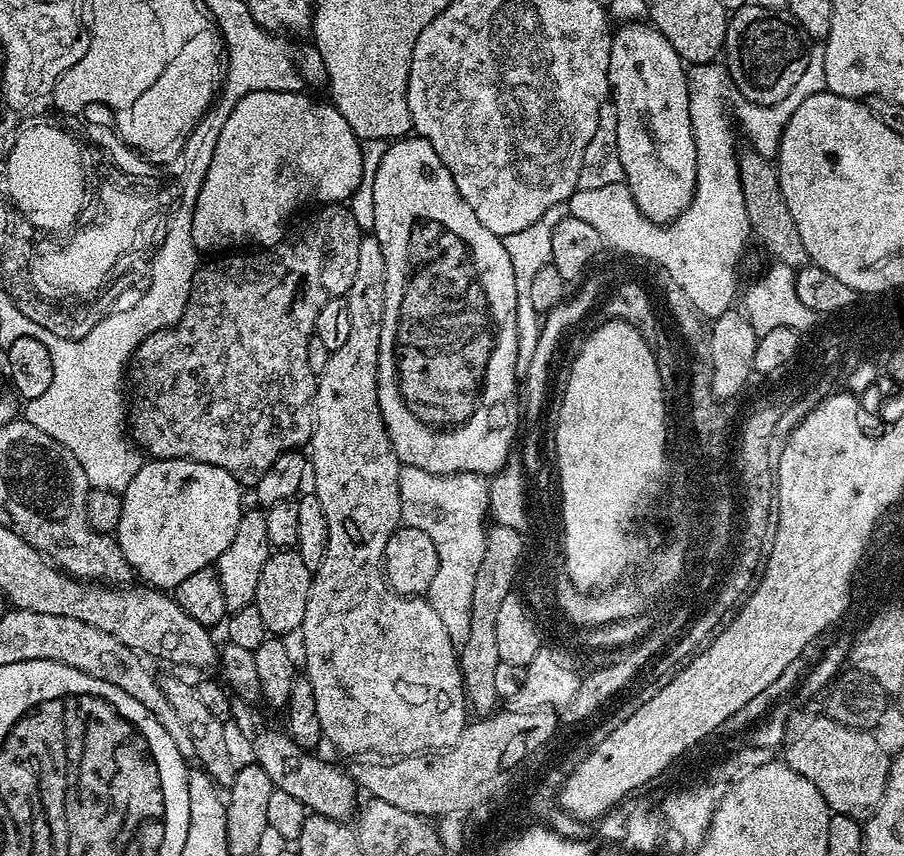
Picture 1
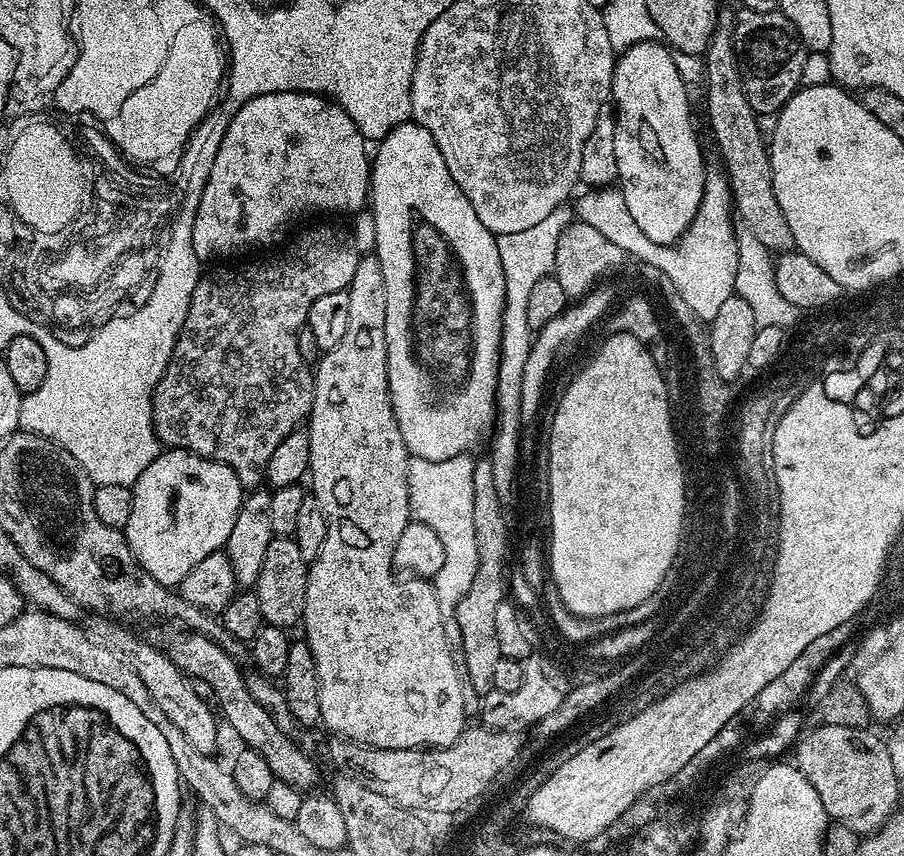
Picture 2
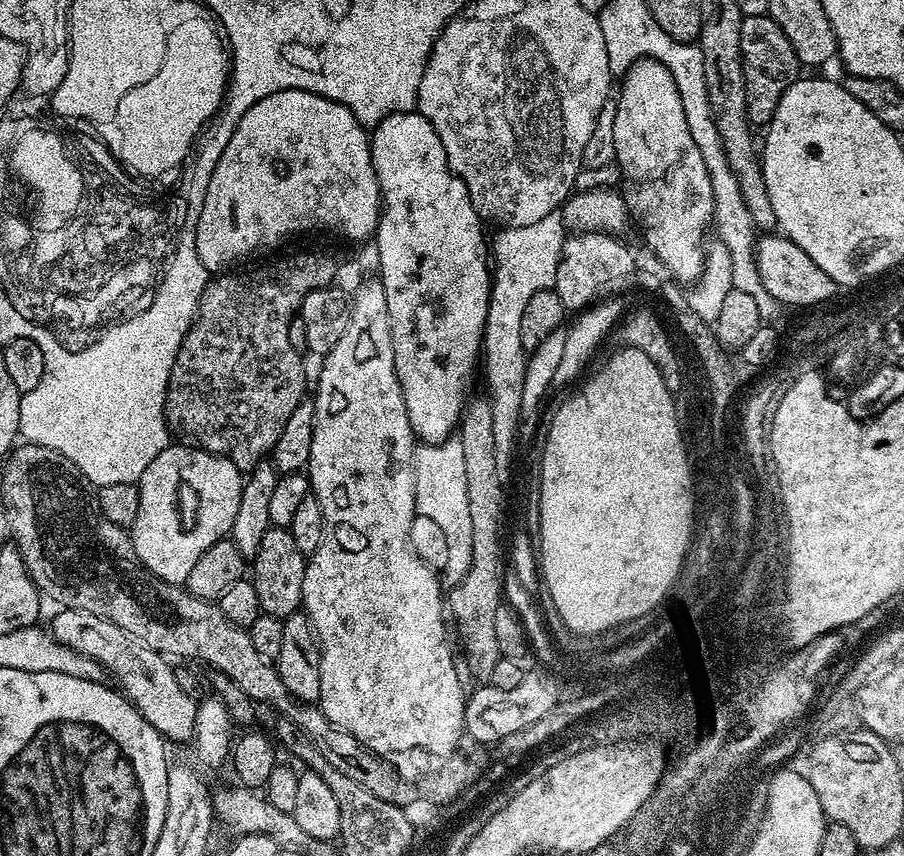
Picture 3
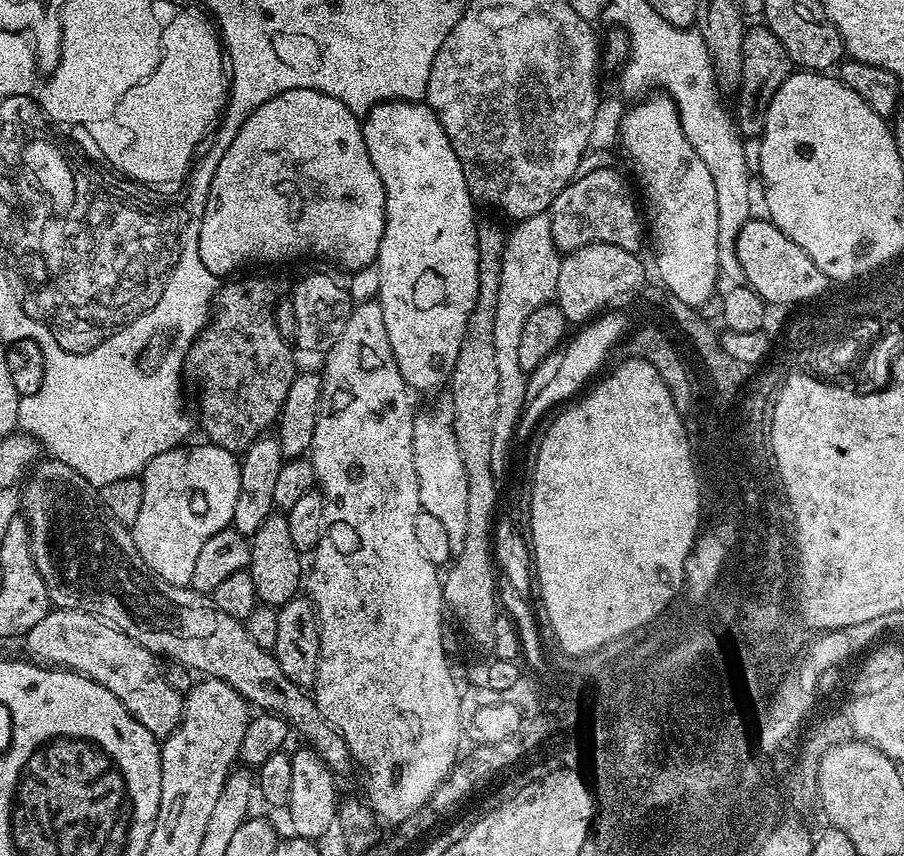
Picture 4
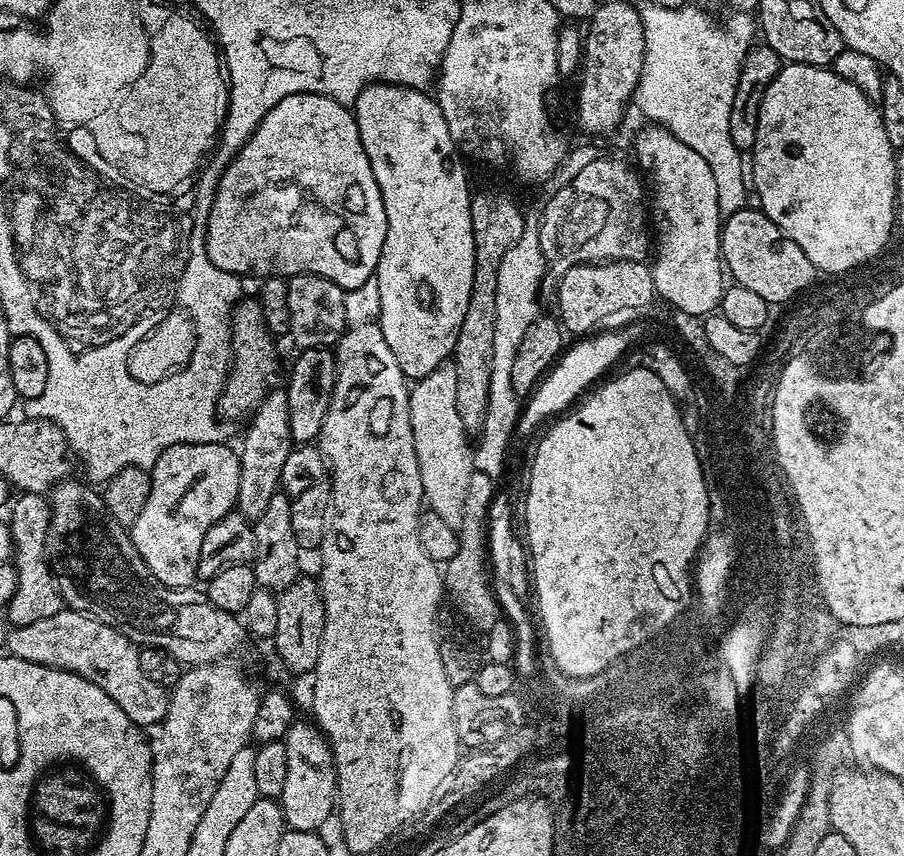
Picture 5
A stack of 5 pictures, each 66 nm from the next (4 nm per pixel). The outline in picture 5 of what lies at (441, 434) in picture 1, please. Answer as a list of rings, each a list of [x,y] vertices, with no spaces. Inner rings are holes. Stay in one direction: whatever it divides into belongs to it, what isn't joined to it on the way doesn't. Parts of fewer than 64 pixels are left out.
[[[367,84],[358,94],[354,105],[354,115],[358,122],[358,134],[362,138],[362,146],[366,150],[366,158],[370,158],[370,166],[374,170],[374,178],[378,182],[378,190],[382,194],[382,202],[386,210],[386,238],[382,242],[382,254],[378,258],[375,278],[379,283],[381,310],[378,323],[386,346],[398,358],[398,366],[404,371],[409,381],[421,380],[436,368],[445,363],[444,360],[453,355],[458,342],[458,330],[462,326],[462,318],[466,318],[466,306],[470,306],[470,286],[474,282],[474,230],[472,229],[472,198],[468,192],[468,176],[460,165],[461,153],[450,138],[450,130],[446,126],[446,118],[442,118],[442,110],[436,105],[435,99],[428,92],[419,92],[397,84]]]

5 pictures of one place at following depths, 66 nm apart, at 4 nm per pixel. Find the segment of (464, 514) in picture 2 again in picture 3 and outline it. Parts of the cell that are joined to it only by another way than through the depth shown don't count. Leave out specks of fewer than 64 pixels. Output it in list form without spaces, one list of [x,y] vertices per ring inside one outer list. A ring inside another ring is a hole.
[[[451,436],[441,444],[444,452],[436,452],[436,444],[421,443],[412,454],[414,470],[414,494],[416,511],[421,516],[431,518],[445,533],[449,547],[447,562],[442,569],[442,578],[447,585],[457,584],[470,568],[471,553],[470,504],[467,501],[466,466],[463,465],[463,449],[459,437]]]

